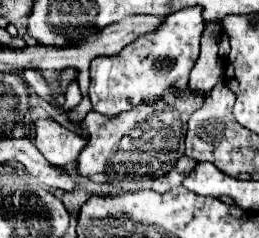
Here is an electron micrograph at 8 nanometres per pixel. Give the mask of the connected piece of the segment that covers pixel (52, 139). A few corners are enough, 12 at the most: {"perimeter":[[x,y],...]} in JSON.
{"perimeter":[[52,118],[34,122],[34,146],[52,166],[74,164],[86,138]]}

